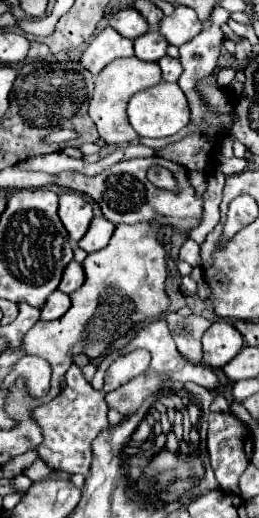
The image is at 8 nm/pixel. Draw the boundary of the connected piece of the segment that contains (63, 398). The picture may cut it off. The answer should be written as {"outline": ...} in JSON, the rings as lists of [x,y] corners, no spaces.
{"outline":[[[71,365],[67,375],[67,387],[61,391],[53,401],[47,405],[41,405],[33,411],[35,421],[43,429],[43,443],[37,447],[39,459],[53,471],[63,473],[89,473],[91,465],[91,441],[109,425],[107,421],[107,403],[101,395],[101,391],[93,391],[93,387],[85,381],[81,369],[77,365]]]}

